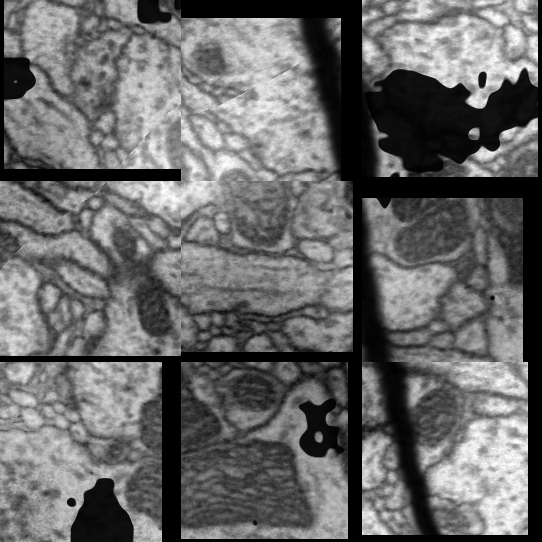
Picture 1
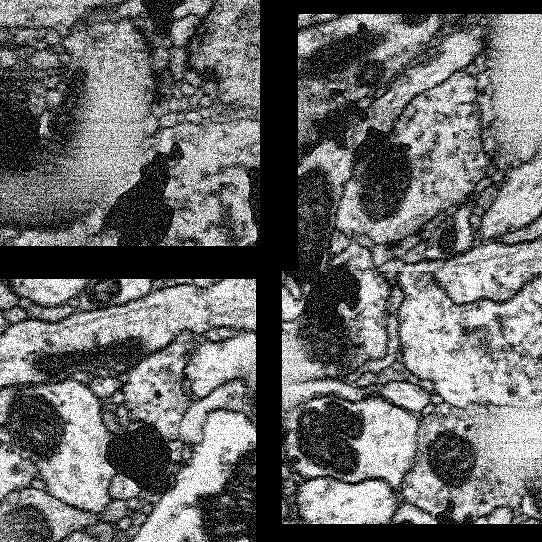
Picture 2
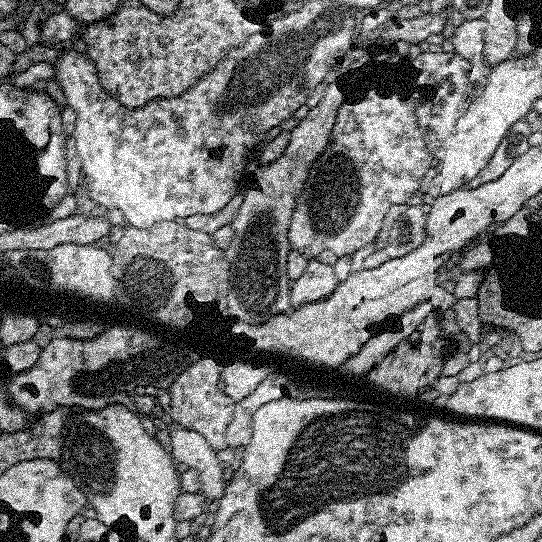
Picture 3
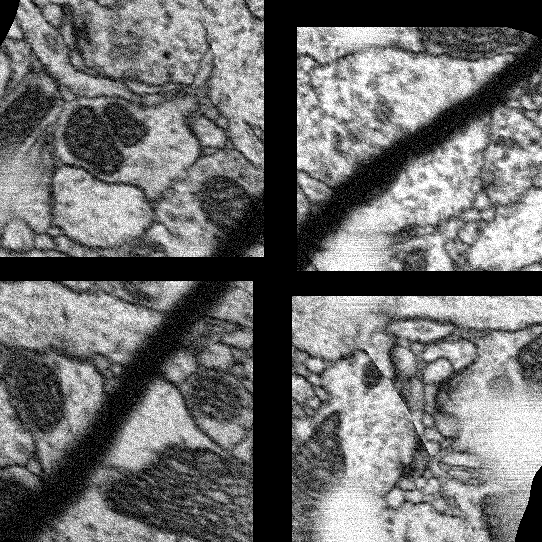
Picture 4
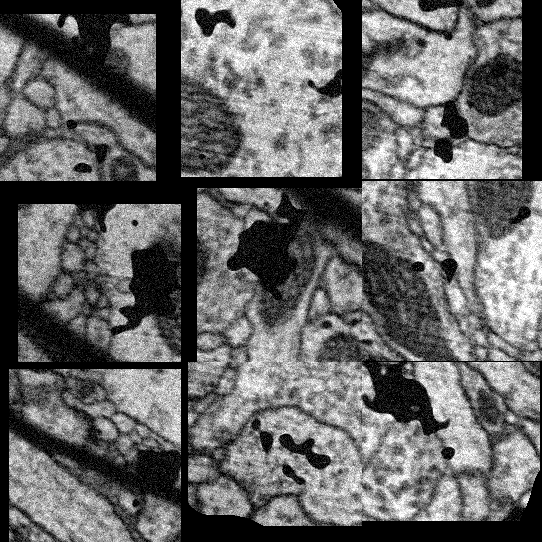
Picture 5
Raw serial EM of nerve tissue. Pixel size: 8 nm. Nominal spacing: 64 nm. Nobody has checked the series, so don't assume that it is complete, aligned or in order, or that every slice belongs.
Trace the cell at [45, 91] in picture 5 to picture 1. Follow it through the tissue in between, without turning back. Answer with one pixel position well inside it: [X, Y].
[470, 339]

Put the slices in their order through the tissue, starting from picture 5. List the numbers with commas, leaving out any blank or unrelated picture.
5, 3, 2, 4, 1

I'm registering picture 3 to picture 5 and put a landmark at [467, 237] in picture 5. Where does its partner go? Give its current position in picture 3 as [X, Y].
[313, 148]

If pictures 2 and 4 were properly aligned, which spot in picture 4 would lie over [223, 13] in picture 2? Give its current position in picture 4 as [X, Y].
[478, 373]

